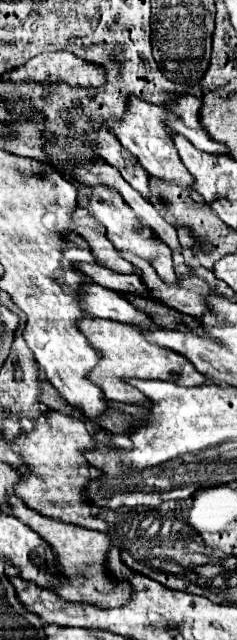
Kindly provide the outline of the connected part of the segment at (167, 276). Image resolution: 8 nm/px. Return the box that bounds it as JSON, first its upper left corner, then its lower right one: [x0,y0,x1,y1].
[88,189,178,285]

